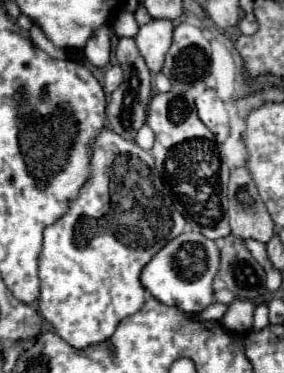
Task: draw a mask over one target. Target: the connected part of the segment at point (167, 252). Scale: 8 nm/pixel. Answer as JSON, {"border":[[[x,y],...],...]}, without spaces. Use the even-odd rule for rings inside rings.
{"border":[[[185,232],[169,240],[141,270],[143,288],[161,304],[175,306],[185,314],[199,314],[213,304],[211,282],[219,270],[219,250],[213,240],[199,232]]]}

